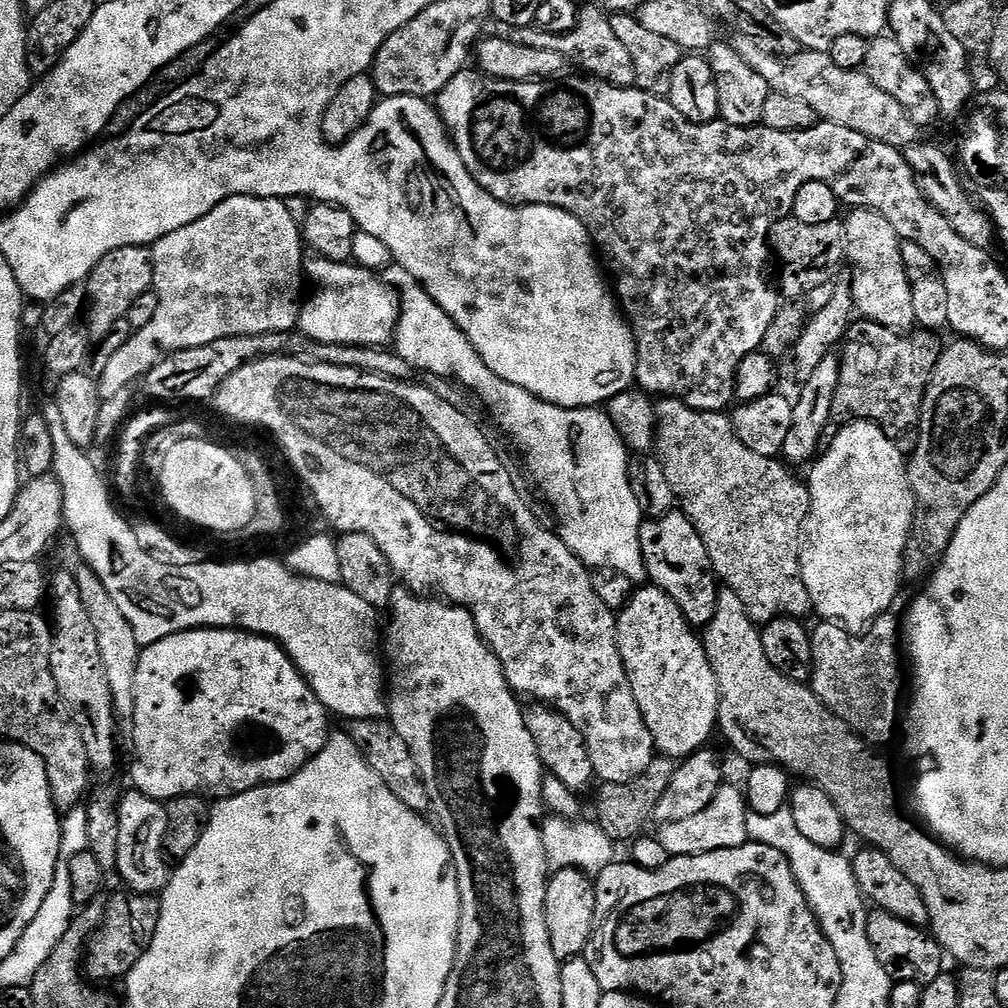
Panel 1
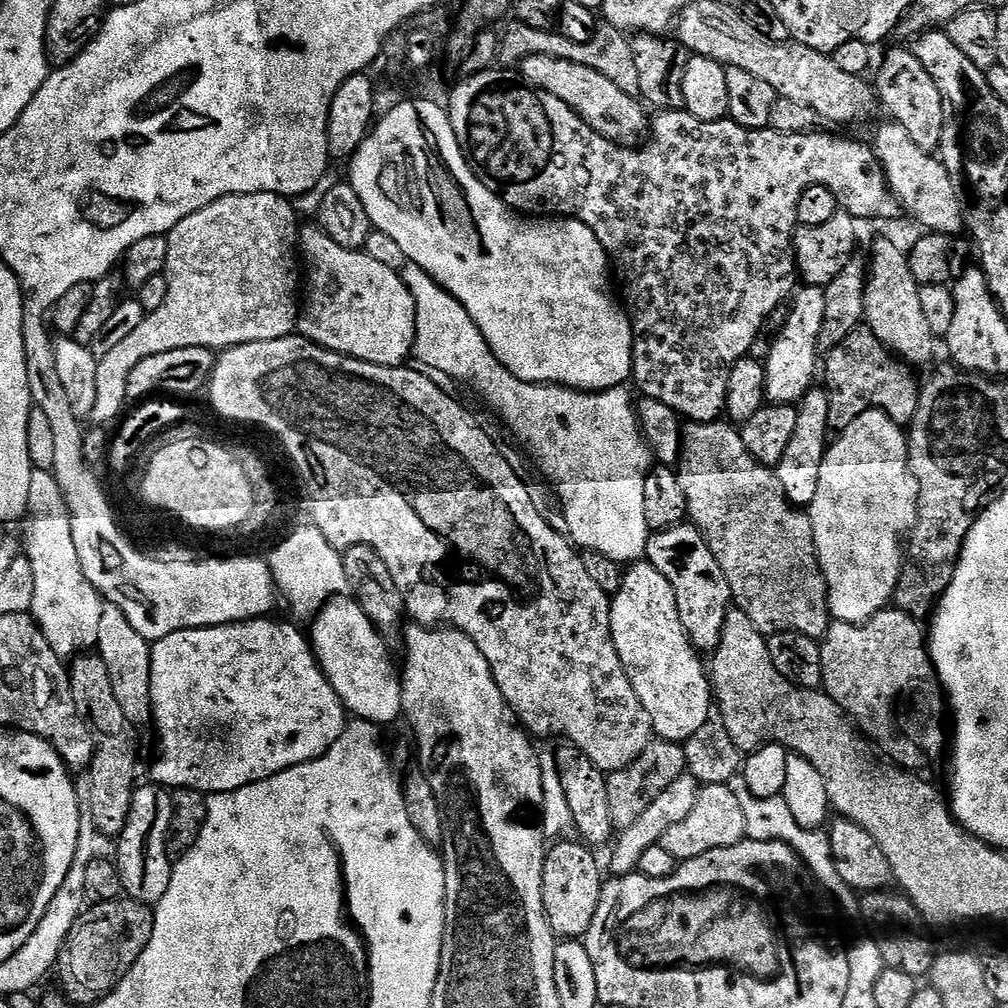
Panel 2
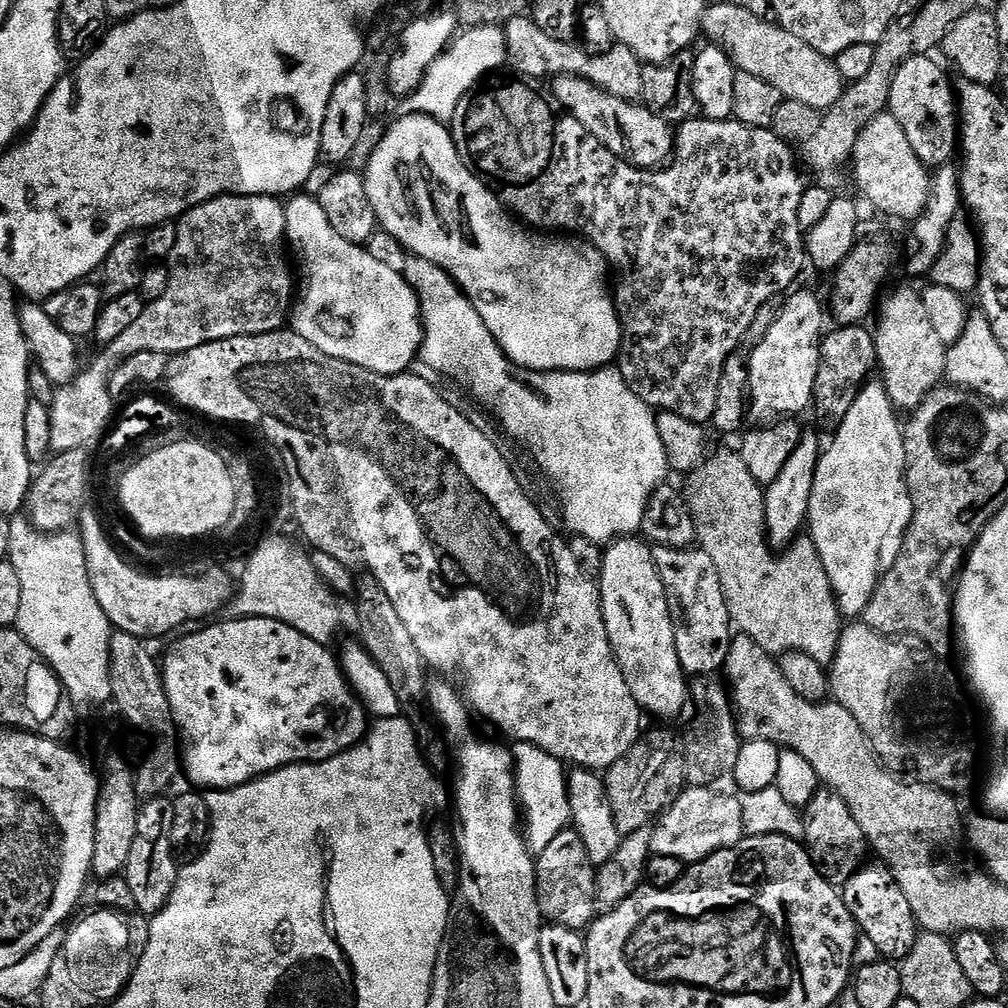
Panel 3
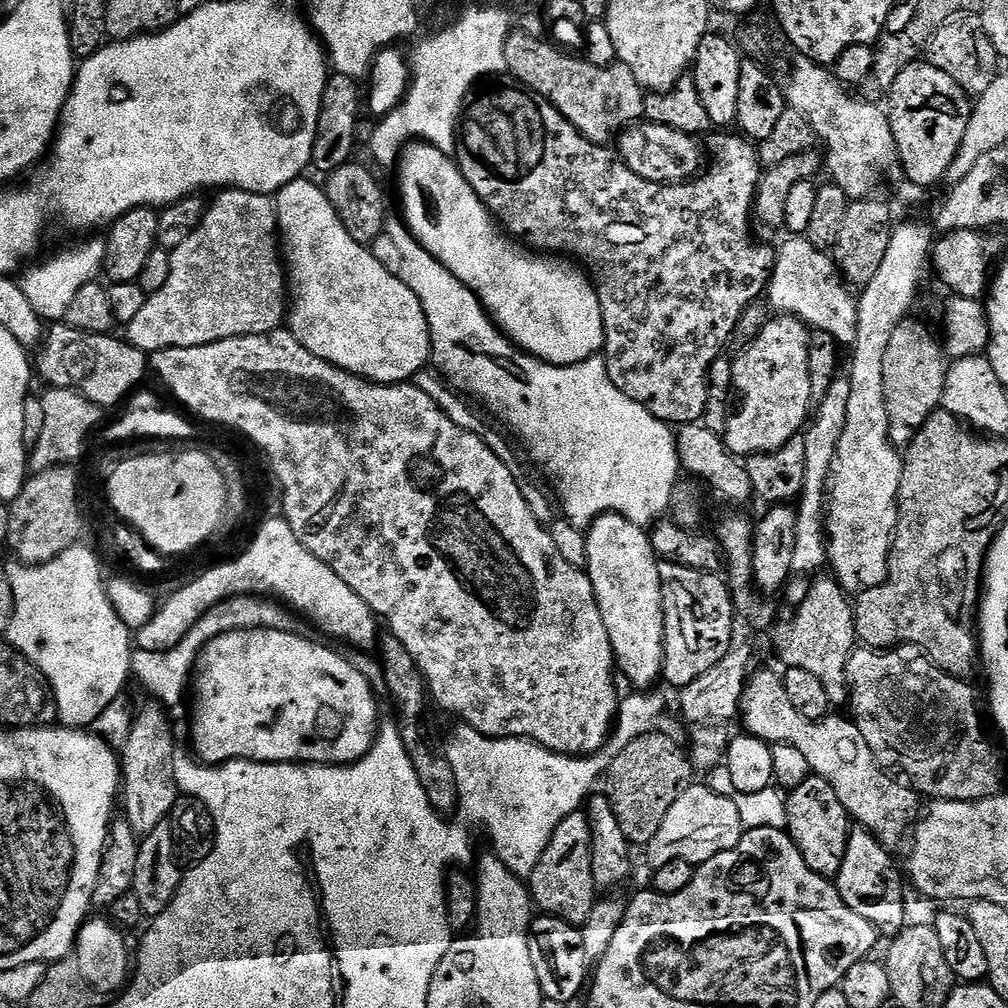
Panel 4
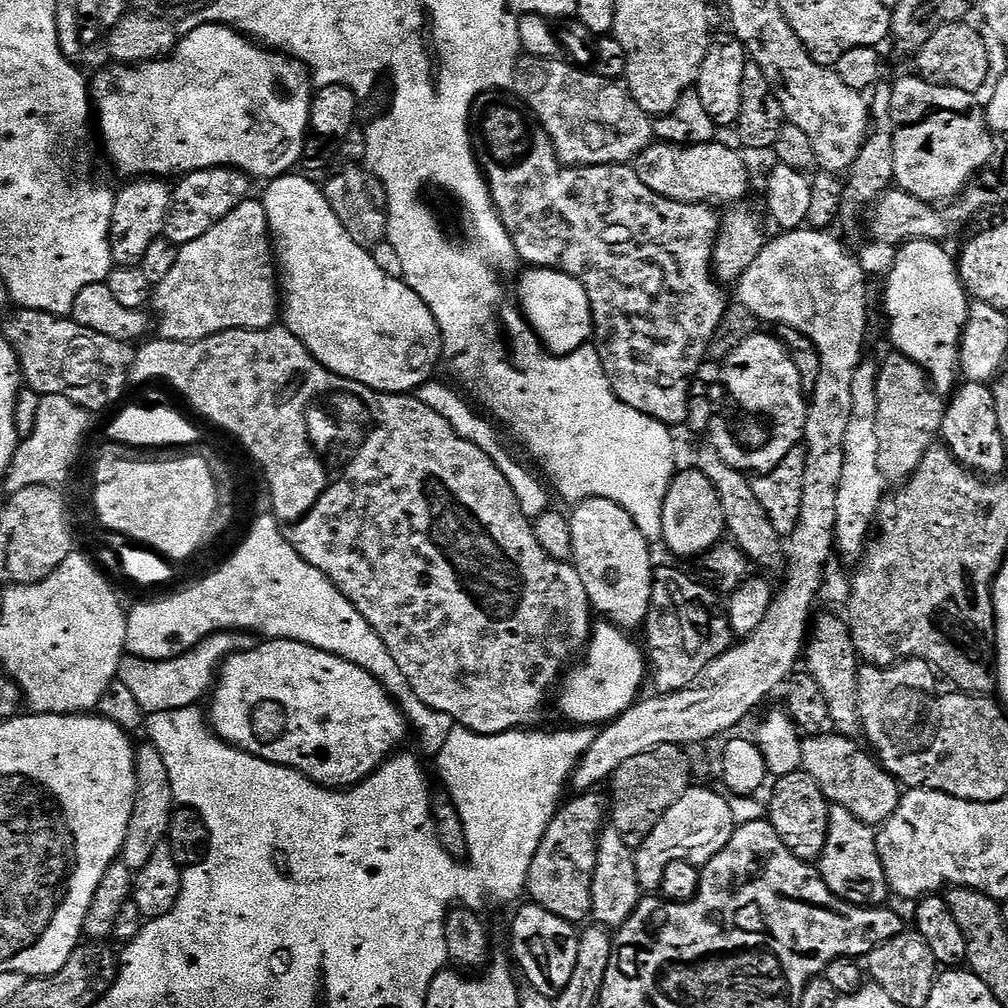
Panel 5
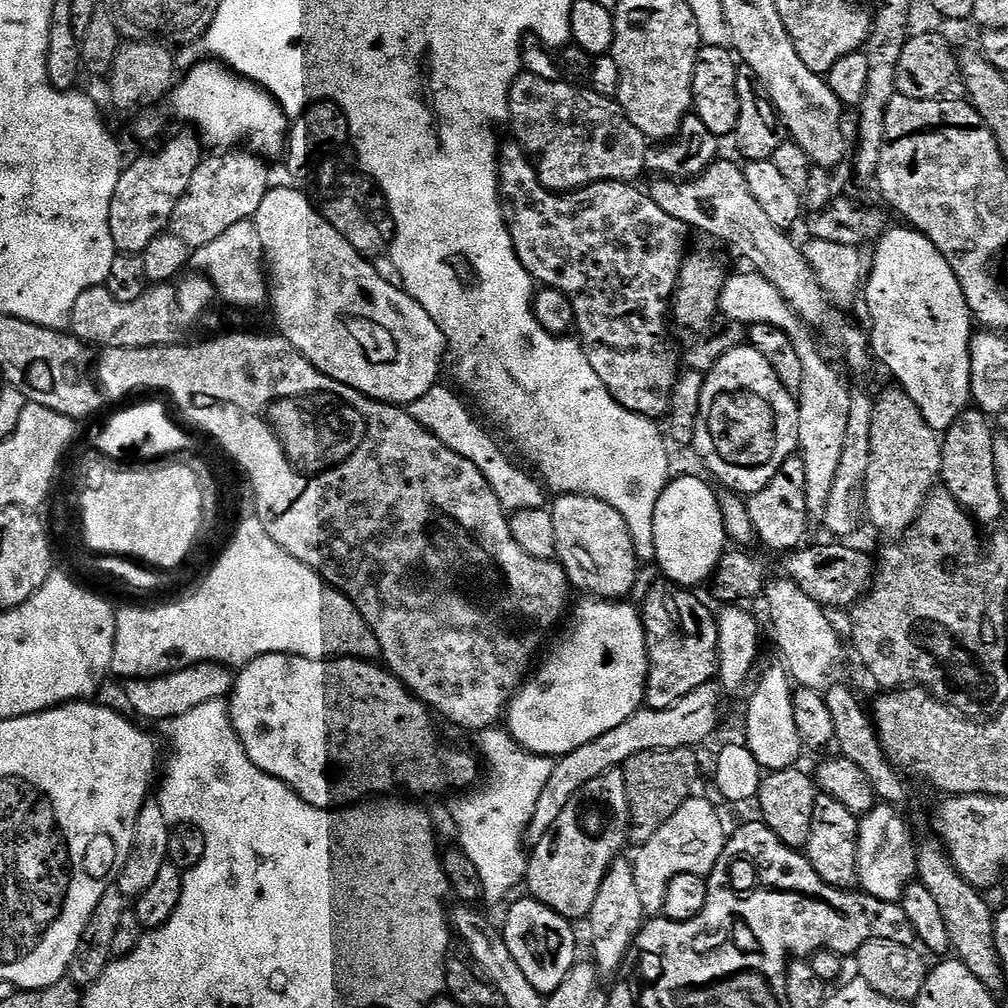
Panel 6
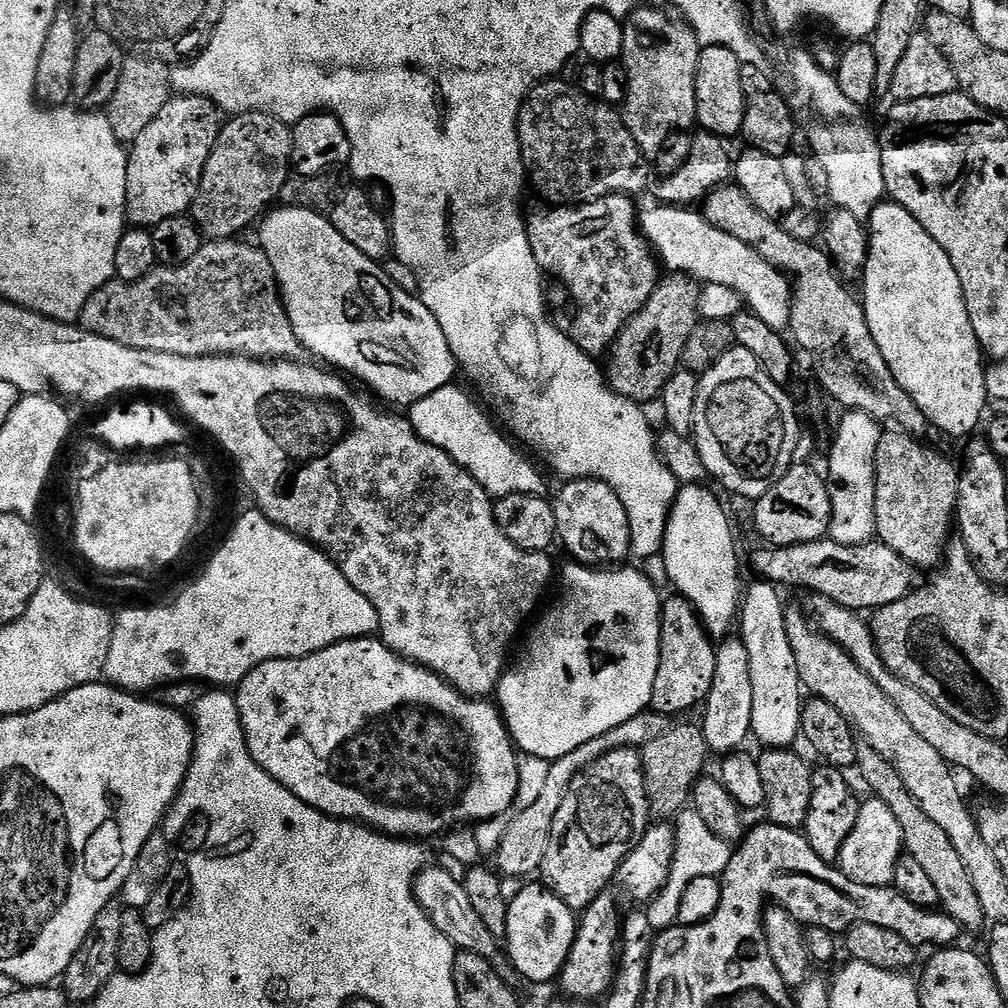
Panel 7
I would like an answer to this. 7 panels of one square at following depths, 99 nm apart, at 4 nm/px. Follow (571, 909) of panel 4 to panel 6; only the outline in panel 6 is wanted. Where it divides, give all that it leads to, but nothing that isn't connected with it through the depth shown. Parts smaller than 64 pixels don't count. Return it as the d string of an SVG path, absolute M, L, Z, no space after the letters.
M623 767L612 768L606 774L586 782L586 786L582 786L582 790L578 790L578 794L574 794L570 802L566 802L566 810L558 814L558 822L554 822L550 835L537 843L540 845L537 846L536 853L531 853L526 877L526 888L532 891L529 893L569 918L591 917L594 898L598 898L609 869L630 841L632 825L632 797L628 795L628 776Z

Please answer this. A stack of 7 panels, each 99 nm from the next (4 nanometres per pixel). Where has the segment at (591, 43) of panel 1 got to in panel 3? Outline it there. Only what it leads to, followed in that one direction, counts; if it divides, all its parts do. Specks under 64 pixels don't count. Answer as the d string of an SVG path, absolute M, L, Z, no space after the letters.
M525 14L516 18L510 18L503 25L504 41L508 51L507 63L512 64L511 71L524 78L536 78L532 76L581 76L583 80L589 80L594 86L623 100L639 101L643 97L642 70L644 64L624 44L613 43L608 52L595 55L576 42L554 42L554 38L542 34L538 26L532 21L531 15Z

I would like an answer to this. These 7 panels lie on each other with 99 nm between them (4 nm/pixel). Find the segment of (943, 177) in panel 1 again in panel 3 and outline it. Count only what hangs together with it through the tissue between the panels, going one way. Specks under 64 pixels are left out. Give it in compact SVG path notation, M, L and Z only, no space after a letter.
M886 111L865 126L852 151L850 169L856 175L860 192L880 212L897 216L900 220L915 221L924 210L928 194L932 190L929 165L920 161L914 148L906 139L906 130L898 126L898 118Z

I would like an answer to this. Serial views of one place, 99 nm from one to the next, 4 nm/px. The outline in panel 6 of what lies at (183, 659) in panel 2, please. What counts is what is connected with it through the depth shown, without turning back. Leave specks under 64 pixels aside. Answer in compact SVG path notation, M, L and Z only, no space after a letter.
M275 652L259 656L243 665L239 669L240 674L238 672L235 677L230 695L232 725L236 728L240 741L244 744L244 749L248 751L248 756L263 772L269 772L272 776L289 784L316 808L351 806L357 802L367 801L369 798L380 798L385 794L395 793L392 792L395 788L409 788L412 792L425 792L428 796L436 796L439 792L448 792L451 788L471 789L481 779L479 776L482 776L482 768L480 770L479 766L476 765L475 758L460 748L447 748L442 741L436 740L436 724L432 721L431 714L433 715L433 713L430 711L429 705L425 704L419 696L413 694L398 675L393 674L387 667L384 668L379 668L376 662L368 658L315 660L309 656L292 656L289 652Z

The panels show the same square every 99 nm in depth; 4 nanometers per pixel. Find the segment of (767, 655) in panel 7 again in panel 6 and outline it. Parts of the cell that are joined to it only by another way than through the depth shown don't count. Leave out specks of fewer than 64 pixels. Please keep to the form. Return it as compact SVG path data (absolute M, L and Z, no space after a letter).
M787 667L765 670L764 677L748 704L746 745L768 772L780 772L784 768L793 767L799 761L796 759L799 758L800 751L805 751L806 745L795 718L794 680Z

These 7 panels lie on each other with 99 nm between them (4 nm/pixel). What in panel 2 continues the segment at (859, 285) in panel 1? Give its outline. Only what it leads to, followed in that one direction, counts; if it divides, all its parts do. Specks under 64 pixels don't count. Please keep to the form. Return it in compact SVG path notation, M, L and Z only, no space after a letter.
M880 240L873 246L872 256L870 255L870 271L867 273L865 286L866 327L885 344L893 356L899 356L909 366L930 363L938 344L938 337L931 332L930 325L926 322L925 312L922 311L919 297L921 287L920 281L916 280L912 273L909 253L904 253L892 240Z

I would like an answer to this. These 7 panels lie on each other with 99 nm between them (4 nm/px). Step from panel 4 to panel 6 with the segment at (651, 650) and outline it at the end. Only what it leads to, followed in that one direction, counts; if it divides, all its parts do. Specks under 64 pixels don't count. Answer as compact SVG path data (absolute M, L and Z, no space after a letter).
M560 494L550 504L550 511L555 520L556 533L560 542L559 551L565 552L578 567L584 571L588 584L595 595L600 598L628 598L636 588L636 579L640 576L641 557L636 551L636 537L632 535L632 527L619 509L596 496L583 494Z

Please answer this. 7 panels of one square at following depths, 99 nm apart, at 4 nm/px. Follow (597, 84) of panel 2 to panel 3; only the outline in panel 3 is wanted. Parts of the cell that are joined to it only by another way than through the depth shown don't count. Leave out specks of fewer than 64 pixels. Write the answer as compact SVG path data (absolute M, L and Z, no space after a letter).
M558 76L551 81L555 103L573 116L606 150L635 168L655 170L667 165L674 151L674 128L643 103L623 100L583 80L581 76Z

